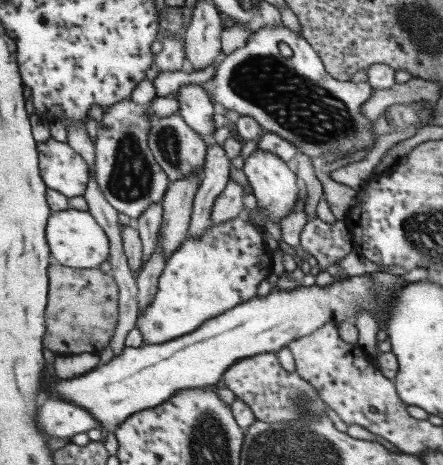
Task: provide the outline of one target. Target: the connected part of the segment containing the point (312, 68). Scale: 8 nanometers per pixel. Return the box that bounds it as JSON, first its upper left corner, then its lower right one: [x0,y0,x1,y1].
[209,22,378,160]

